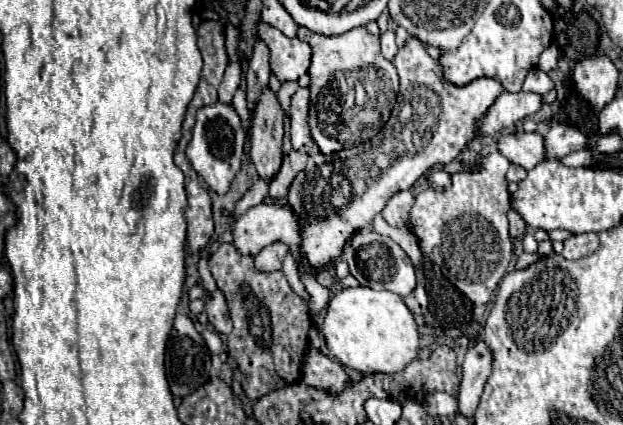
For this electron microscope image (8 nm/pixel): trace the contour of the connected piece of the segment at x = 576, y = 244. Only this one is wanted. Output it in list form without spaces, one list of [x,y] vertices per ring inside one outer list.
[[[579,234],[579,236],[569,236],[563,242],[563,258],[567,260],[579,260],[587,254],[593,254],[599,246],[599,236],[597,234]]]

